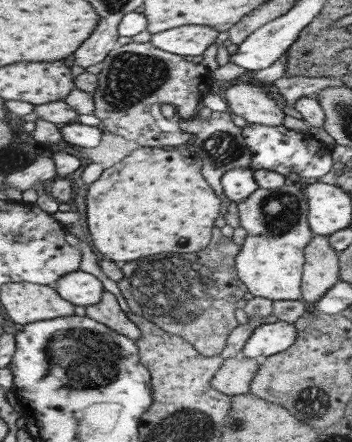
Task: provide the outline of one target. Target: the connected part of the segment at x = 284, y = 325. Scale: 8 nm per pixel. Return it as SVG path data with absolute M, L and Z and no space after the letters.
M278 320L274 323L267 323L256 327L256 331L248 339L246 347L242 349L242 353L250 358L263 360L286 351L298 339L299 333L296 331L294 324Z

